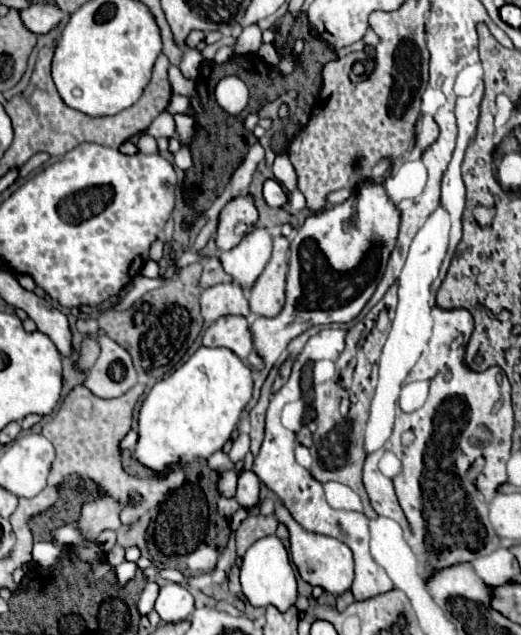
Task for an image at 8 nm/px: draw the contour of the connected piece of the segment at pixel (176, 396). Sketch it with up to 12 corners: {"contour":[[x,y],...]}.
{"contour":[[201,345],[155,383],[133,457],[155,473],[211,457],[253,375]]}

